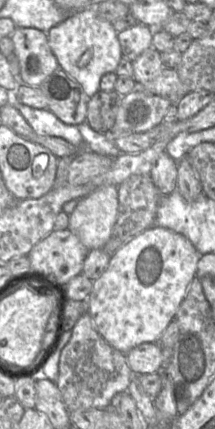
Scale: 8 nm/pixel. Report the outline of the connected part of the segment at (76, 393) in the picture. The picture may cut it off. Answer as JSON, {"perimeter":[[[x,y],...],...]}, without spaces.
{"perimeter":[[[84,313],[71,330],[71,338],[61,351],[56,385],[69,411],[105,409],[113,397],[125,393],[132,373],[126,355],[109,345],[96,330],[88,313]]]}

